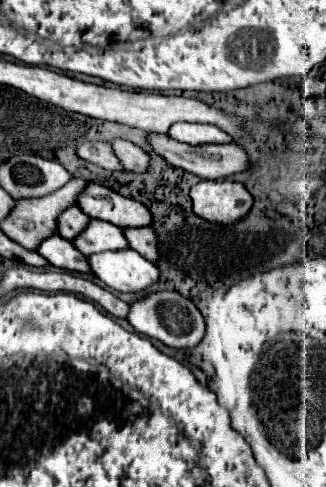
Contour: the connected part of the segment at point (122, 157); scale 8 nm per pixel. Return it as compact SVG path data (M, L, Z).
M115 138L111 142L111 148L115 152L115 156L119 158L119 162L123 164L125 170L133 170L133 172L143 172L149 164L149 156L143 148L135 146L133 142L127 142L123 138Z

